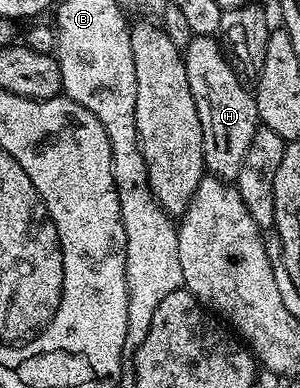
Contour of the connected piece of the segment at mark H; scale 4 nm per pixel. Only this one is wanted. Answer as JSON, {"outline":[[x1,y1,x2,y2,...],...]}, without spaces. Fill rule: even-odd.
{"outline":[[195,36,185,49,183,63,185,76,189,76,189,92,193,92,193,104,197,104,197,116,201,120,206,173,234,183,237,172,241,172,241,160,245,160,245,152,249,152,253,132,259,130,261,123,254,93,242,86,244,83,232,59,215,41,211,36]]}

